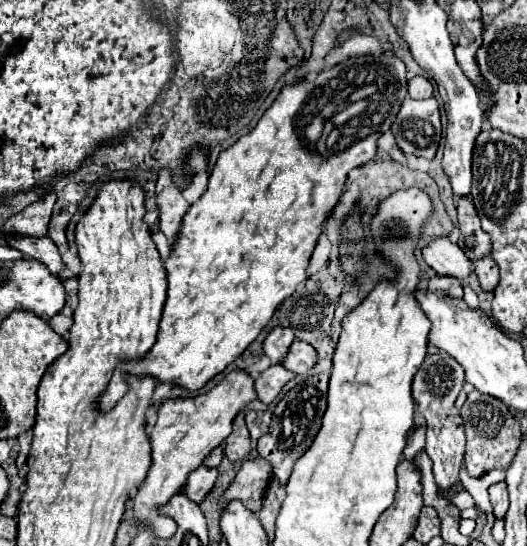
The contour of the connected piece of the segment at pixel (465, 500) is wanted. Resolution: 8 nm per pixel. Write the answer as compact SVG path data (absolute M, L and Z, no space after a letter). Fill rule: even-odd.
M458 491L450 501L452 501L460 511L476 506L474 499L470 497L470 493L467 491Z

